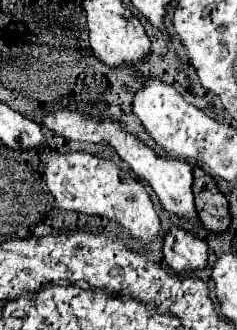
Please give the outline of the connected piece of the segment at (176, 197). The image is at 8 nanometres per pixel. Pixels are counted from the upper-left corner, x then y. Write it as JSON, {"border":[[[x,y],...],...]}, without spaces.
{"border":[[[59,109],[59,111],[43,117],[41,125],[47,127],[49,131],[53,131],[55,135],[61,135],[61,137],[65,137],[69,141],[87,141],[87,143],[105,141],[107,145],[111,145],[117,151],[117,155],[123,161],[127,161],[131,165],[131,169],[141,179],[145,179],[153,187],[153,191],[161,199],[161,205],[169,213],[175,213],[175,215],[187,217],[187,219],[197,219],[197,215],[195,215],[195,203],[193,203],[193,191],[191,191],[193,175],[191,175],[191,165],[187,161],[169,161],[169,159],[163,159],[163,157],[155,155],[155,151],[151,147],[147,147],[137,135],[125,131],[117,121],[89,117],[89,115],[83,115],[83,113],[73,111],[73,109]]]}

